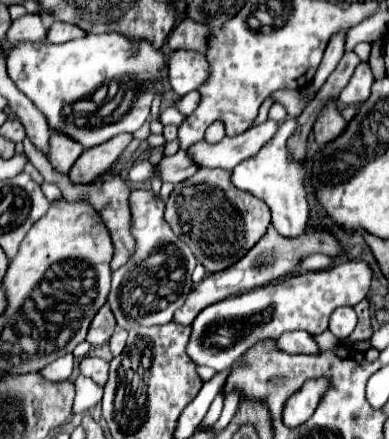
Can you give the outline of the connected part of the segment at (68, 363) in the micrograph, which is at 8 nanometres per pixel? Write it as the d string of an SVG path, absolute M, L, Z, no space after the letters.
M67 353L67 355L59 357L57 361L53 361L51 365L47 365L47 367L41 371L41 375L43 375L45 379L57 381L57 379L69 379L71 371L73 371L73 355Z

